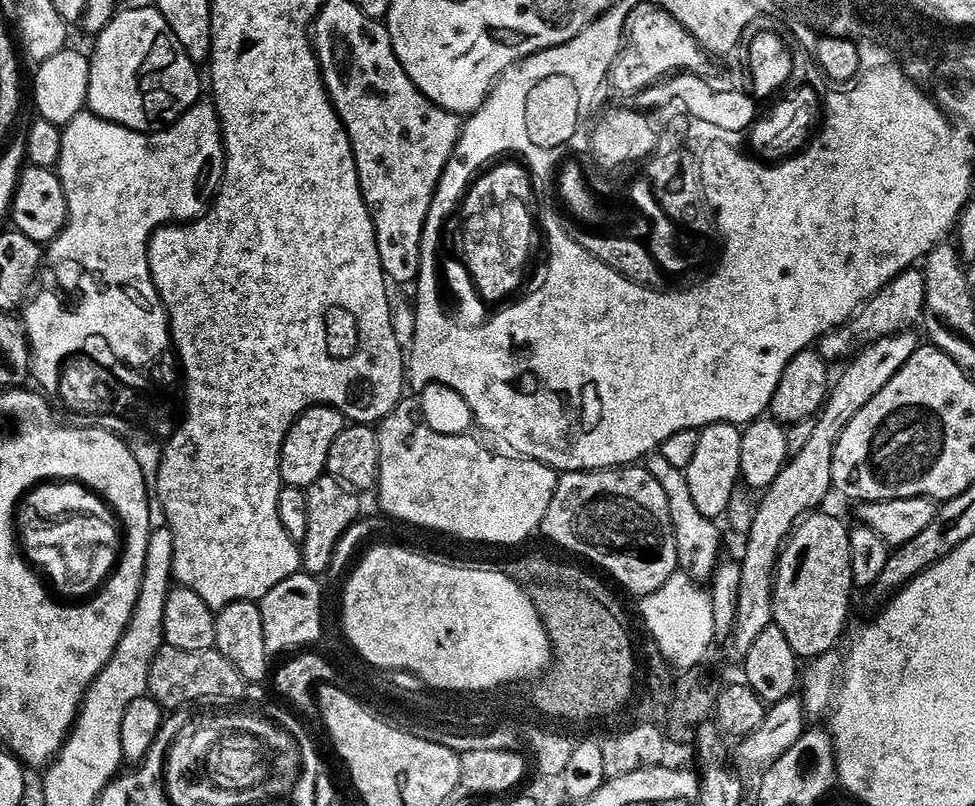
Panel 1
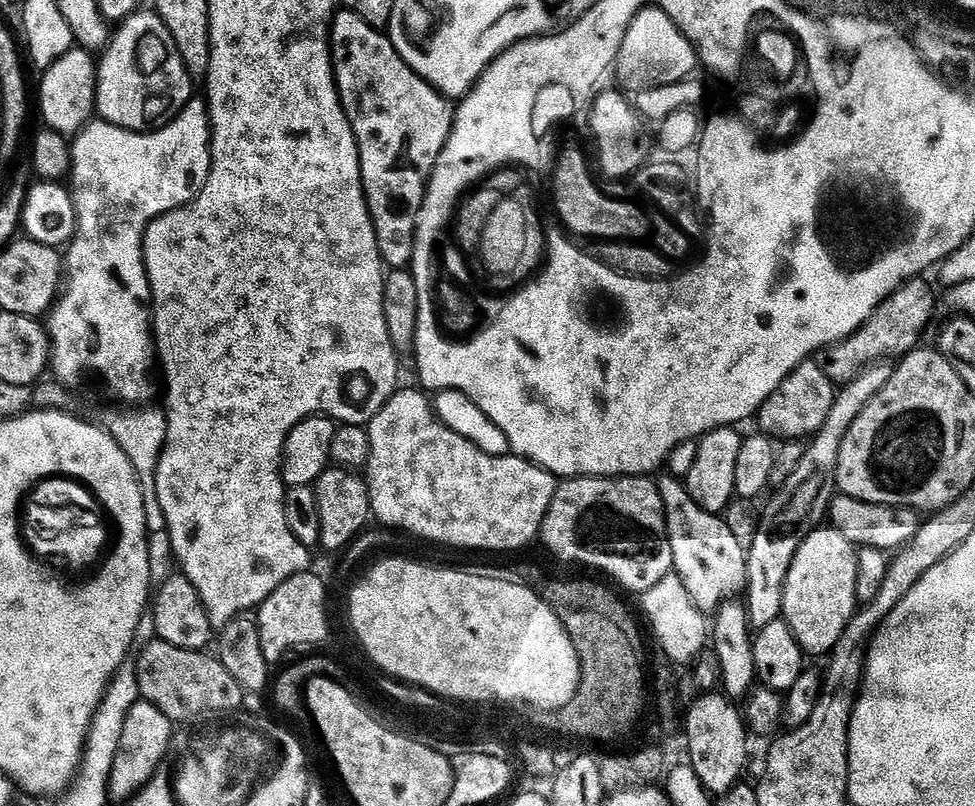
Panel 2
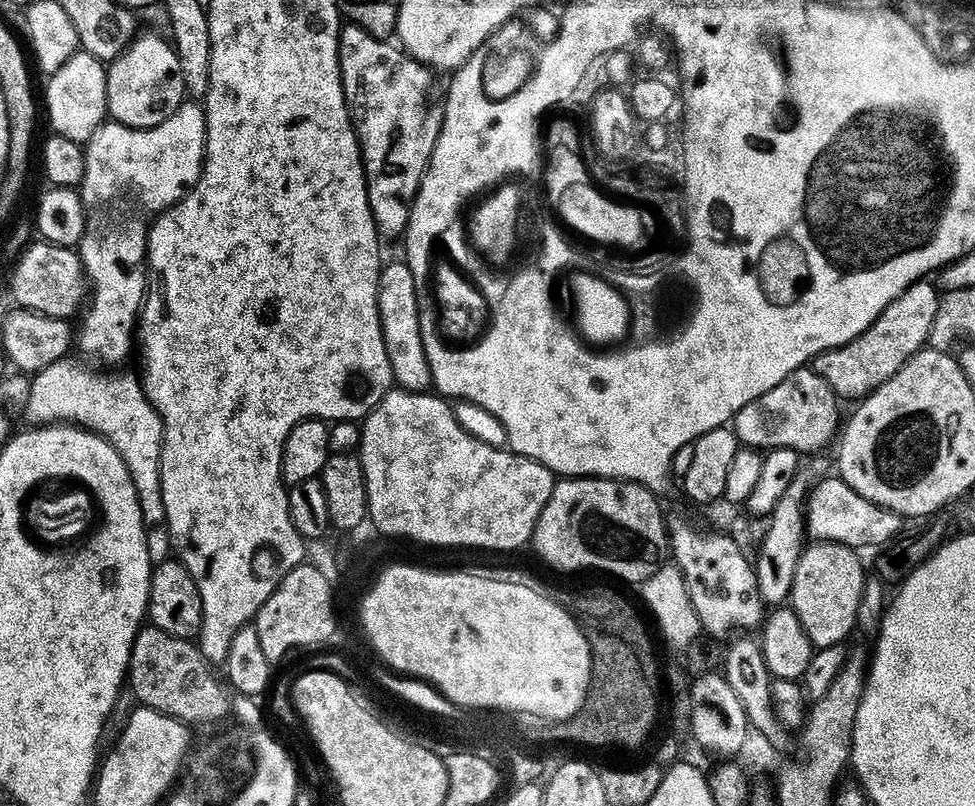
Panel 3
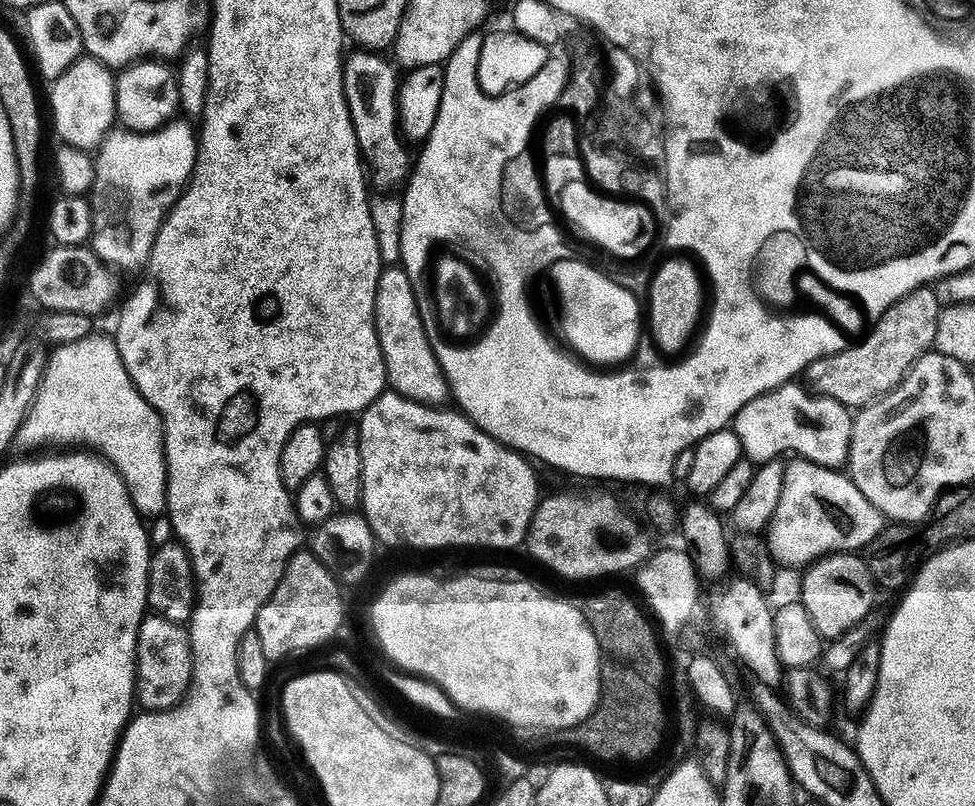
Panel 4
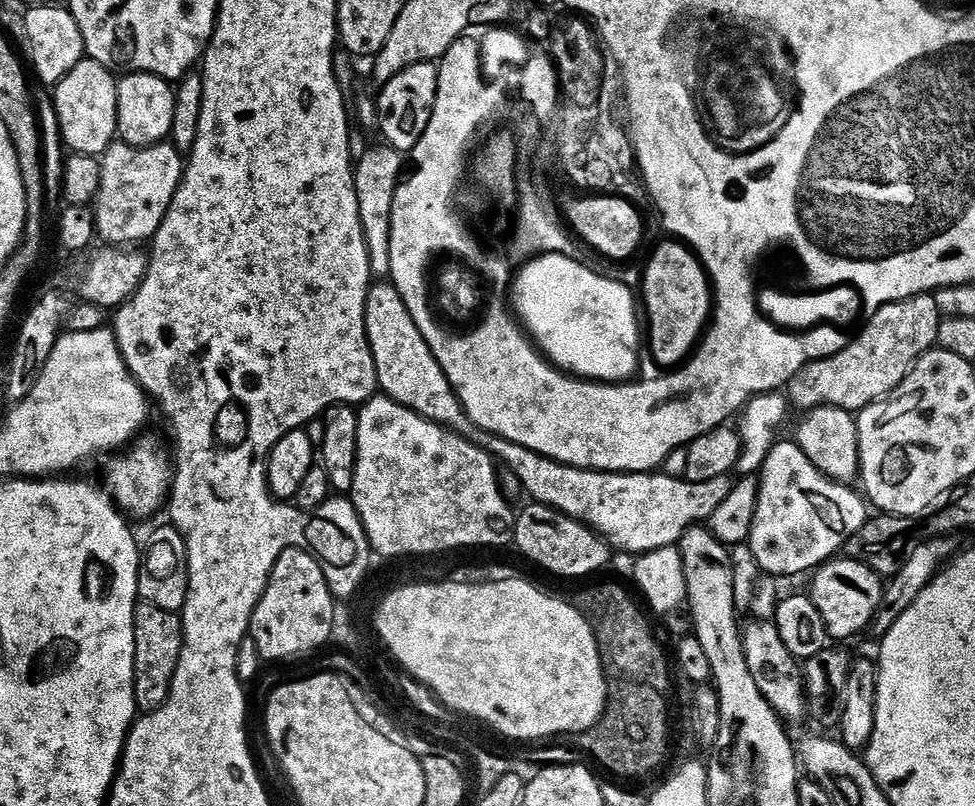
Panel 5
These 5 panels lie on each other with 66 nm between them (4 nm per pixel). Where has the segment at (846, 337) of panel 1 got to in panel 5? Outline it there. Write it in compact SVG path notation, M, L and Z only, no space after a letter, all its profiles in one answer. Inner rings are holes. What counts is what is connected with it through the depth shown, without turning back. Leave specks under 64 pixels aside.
M932 294L911 296L909 300L878 308L859 329L858 335L849 339L838 354L808 361L808 365L792 379L791 403L803 410L841 408L843 404L852 404L859 414L863 408L889 399L920 357L937 347L942 314L936 298Z

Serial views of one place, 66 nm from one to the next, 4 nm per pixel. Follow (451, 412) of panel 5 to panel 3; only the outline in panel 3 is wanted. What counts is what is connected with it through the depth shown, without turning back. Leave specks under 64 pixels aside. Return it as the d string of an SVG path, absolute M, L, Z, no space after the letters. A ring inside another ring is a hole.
M403 259L393 264L385 263L380 270L378 310L382 322L382 334L386 342L386 354L390 354L393 381L403 391L427 393L433 387L432 371L422 338L418 286L414 282L414 270Z

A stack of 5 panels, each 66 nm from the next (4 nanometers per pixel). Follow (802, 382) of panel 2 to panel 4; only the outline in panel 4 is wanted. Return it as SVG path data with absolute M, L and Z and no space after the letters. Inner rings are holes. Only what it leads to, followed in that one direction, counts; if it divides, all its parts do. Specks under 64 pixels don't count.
M803 383L783 384L778 391L767 392L750 402L734 421L734 430L744 447L744 455L753 465L779 461L783 452L808 460L823 468L840 470L847 465L852 449L853 413L842 402L813 394Z

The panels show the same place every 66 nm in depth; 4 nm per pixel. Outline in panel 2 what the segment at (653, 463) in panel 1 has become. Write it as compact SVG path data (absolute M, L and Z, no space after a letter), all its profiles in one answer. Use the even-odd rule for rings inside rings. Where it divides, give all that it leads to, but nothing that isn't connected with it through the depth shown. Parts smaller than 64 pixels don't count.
M664 474L657 484L666 514L673 573L700 612L715 613L726 601L747 591L747 551L739 545L721 515L703 510L690 498L687 485L679 477Z

